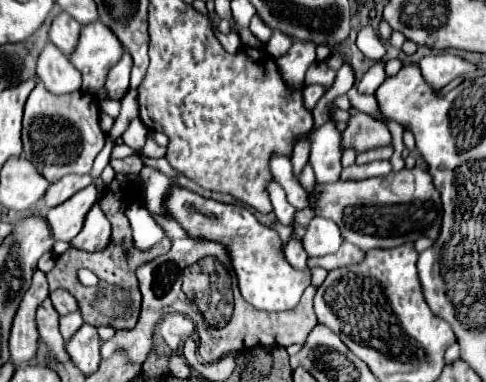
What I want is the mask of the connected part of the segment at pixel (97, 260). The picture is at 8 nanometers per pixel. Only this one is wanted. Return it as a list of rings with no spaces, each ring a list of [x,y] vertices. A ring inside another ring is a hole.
[[[108,192],[100,200],[100,206],[102,206],[102,212],[106,214],[106,218],[112,222],[110,244],[100,252],[84,252],[84,250],[78,250],[78,248],[70,248],[68,252],[58,256],[56,266],[46,274],[50,290],[56,290],[56,288],[68,290],[78,300],[78,306],[80,306],[82,316],[84,316],[84,322],[88,322],[88,324],[92,324],[96,328],[98,326],[112,326],[116,330],[134,328],[134,324],[138,320],[138,314],[140,314],[140,302],[142,302],[134,270],[138,266],[150,262],[154,256],[162,256],[162,254],[166,254],[170,250],[170,240],[162,240],[162,242],[158,242],[158,246],[152,246],[146,252],[140,252],[140,250],[134,248],[132,228],[130,228],[130,222],[126,218],[126,214],[124,214],[124,210],[130,204],[132,204],[130,200],[116,198],[112,192]],[[78,268],[92,270],[100,278],[98,286],[84,288],[76,278]]]

